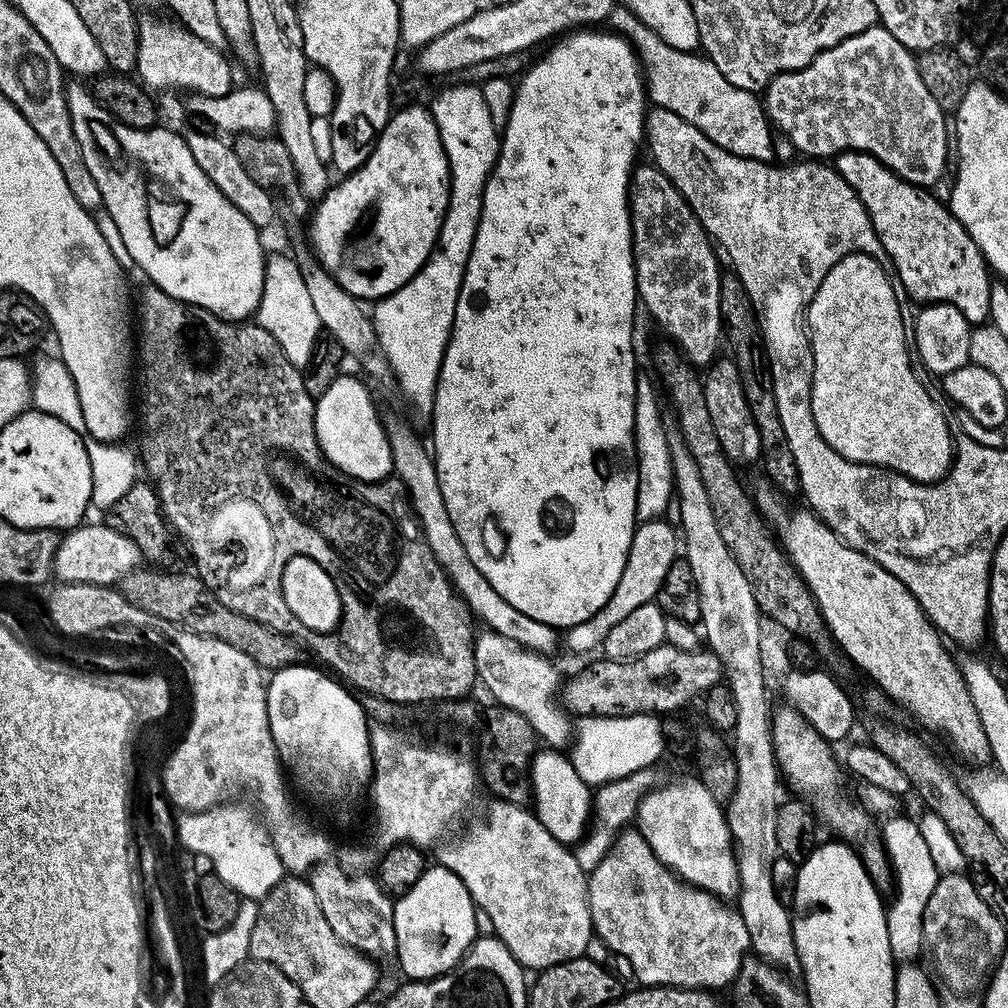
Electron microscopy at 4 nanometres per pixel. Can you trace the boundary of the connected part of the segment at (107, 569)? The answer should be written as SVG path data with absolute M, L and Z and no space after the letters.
M81 523L61 539L52 567L55 579L65 584L115 585L141 563L138 546L134 546L130 538L118 534L118 530L109 528L107 523L88 523Z

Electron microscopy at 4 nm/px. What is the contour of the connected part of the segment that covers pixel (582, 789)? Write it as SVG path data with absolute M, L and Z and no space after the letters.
M540 750L532 758L532 804L537 818L556 841L575 846L590 827L593 789L574 770L571 759L560 750Z

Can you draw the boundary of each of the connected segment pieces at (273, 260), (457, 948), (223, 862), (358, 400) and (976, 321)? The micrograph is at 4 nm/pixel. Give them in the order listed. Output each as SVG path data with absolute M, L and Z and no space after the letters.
M269 255L265 259L262 298L260 307L254 313L254 320L261 328L274 334L282 346L282 354L286 354L296 368L303 370L306 362L310 362L310 354L322 335L322 329L318 313L314 310L314 301L310 299L310 290L306 290L301 265L296 265L289 256Z
M425 867L422 878L418 878L408 893L394 904L394 956L400 959L401 970L412 982L432 980L455 968L478 936L475 926L477 907L462 878L449 868L435 867Z
M232 806L227 811L184 820L181 832L187 844L207 852L216 860L217 868L225 880L236 885L242 892L263 898L267 892L274 890L278 881L285 879L286 873L267 827L255 815L253 816L244 808Z
M340 375L332 383L330 390L326 390L326 394L318 397L316 400L316 437L320 448L324 451L327 463L333 464L338 470L342 470L356 480L383 480L392 472L390 442L384 432L383 419L379 415L376 417L376 404L372 401L367 386L363 384L365 381L359 375L357 376Z
M841 152L835 157L834 167L858 194L878 234L878 242L890 254L909 297L922 300L925 305L952 304L972 326L983 325L988 320L993 281L988 280L987 260L958 218L945 205L943 208L931 191L891 172L868 152Z

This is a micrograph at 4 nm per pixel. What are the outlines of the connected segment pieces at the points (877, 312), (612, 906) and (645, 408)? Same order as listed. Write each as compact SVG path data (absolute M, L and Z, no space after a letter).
M855 252L830 268L806 309L812 346L811 413L823 440L848 460L888 468L920 483L936 483L952 467L954 436L912 368L903 316L894 288L873 256Z
M638 830L620 833L606 858L587 877L588 905L592 926L598 940L612 952L628 960L632 972L641 985L650 988L702 988L717 990L733 983L749 955L752 943L746 922L739 911L728 909L729 905L719 896L685 884L650 850L646 838Z
M644 374L636 377L636 405L634 406L634 434L636 435L636 469L638 470L638 494L636 495L636 519L659 520L665 515L668 503L674 500L672 459L666 442L666 421L660 417L660 402L651 380Z

